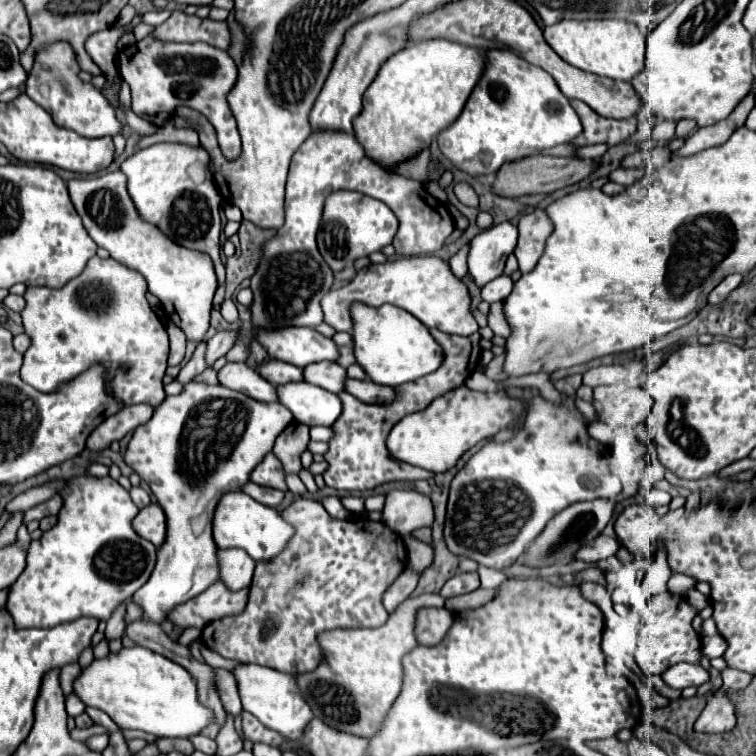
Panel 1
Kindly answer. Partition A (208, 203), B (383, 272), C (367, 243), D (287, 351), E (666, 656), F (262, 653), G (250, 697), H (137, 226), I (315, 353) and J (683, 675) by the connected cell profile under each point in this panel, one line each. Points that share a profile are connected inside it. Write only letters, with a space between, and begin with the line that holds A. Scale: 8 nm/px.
A
B
C
D I
E
F
G
H
J

